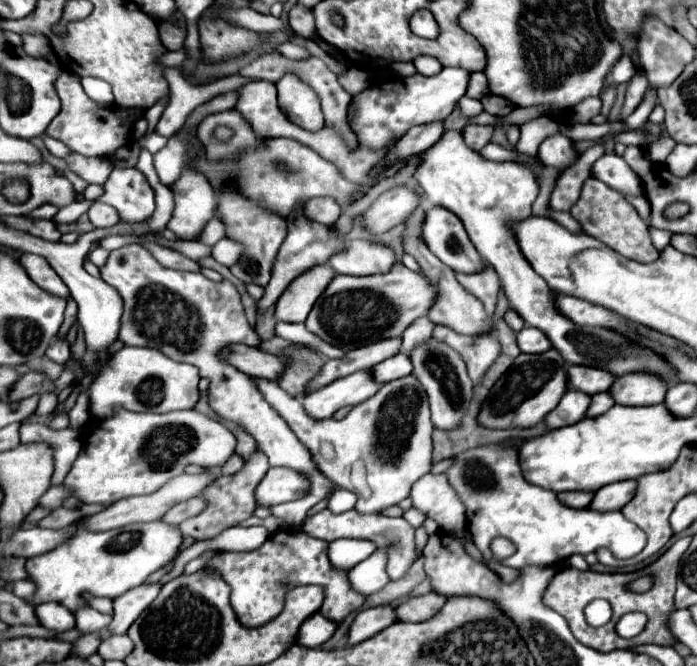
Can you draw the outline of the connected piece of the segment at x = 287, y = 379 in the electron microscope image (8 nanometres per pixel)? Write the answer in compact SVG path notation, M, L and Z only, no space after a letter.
M297 345L297 349L291 349L287 353L287 361L289 361L289 367L283 379L279 379L279 387L291 397L299 397L305 391L307 381L313 379L323 367L325 357L307 347Z

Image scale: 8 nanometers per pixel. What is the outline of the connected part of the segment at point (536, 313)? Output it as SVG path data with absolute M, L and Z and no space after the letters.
M445 131L443 137L431 149L419 153L419 157L421 165L417 165L413 179L415 185L427 195L427 203L451 209L463 221L475 249L495 267L511 309L517 311L529 327L537 327L547 333L553 347L561 351L565 361L571 365L601 367L617 377L631 371L649 371L669 379L669 383L675 383L675 373L669 363L651 349L639 347L637 343L627 341L621 333L609 329L575 325L555 309L549 285L531 269L531 265L527 265L527 259L519 253L519 245L515 245L513 235L515 221L523 221L531 215L531 205L539 191L535 173L529 167L487 161L477 151L467 147L461 131Z

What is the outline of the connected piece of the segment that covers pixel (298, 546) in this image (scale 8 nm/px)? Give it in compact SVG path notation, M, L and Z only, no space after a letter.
M279 529L275 531L265 543L263 549L255 549L249 553L233 553L233 551L221 551L215 553L203 567L207 573L217 573L229 587L231 587L231 607L245 627L259 627L267 621L271 621L277 613L275 607L265 607L265 597L273 595L285 585L323 585L325 587L325 601L319 613L323 617L341 623L351 611L357 611L365 595L355 591L349 583L349 571L339 571L329 563L327 557L329 541L315 539L307 535L305 531L291 531L291 529Z

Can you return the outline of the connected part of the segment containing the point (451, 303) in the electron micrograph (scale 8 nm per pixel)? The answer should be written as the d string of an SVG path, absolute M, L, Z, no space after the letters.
M423 207L415 209L415 213L409 217L409 221L405 221L405 223L407 223L407 231L405 231L405 253L411 253L411 255L419 261L419 265L421 265L421 269L423 269L421 273L423 273L429 281L433 281L433 285L439 289L439 297L437 297L437 301L435 301L435 305L433 305L433 309L429 311L427 317L429 317L435 325L445 325L445 327L453 329L453 331L459 333L459 335L477 337L477 335L491 333L495 327L493 327L493 323L489 321L489 317L487 317L483 305L481 305L475 297L471 297L471 293L467 293L467 291L459 285L459 281L455 279L455 273L453 273L447 265L443 265L443 263L425 247L425 243L421 241L419 233L421 233L423 221L425 221L425 211L423 211Z

